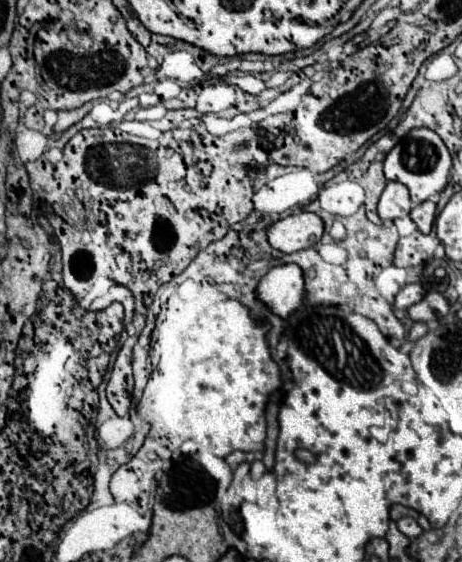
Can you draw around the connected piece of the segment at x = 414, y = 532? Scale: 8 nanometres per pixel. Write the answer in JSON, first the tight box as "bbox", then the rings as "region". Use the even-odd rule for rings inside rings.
{"bbox":[397,518,423,538],"region":[[[401,518],[399,522],[397,522],[397,528],[407,536],[407,538],[417,538],[423,530],[421,530],[421,526],[413,520],[413,518]]]}

